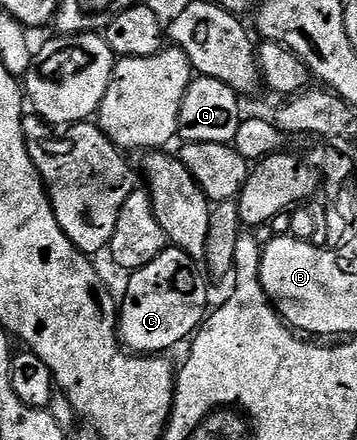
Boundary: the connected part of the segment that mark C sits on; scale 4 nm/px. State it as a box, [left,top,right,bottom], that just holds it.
[117,246,209,354]

